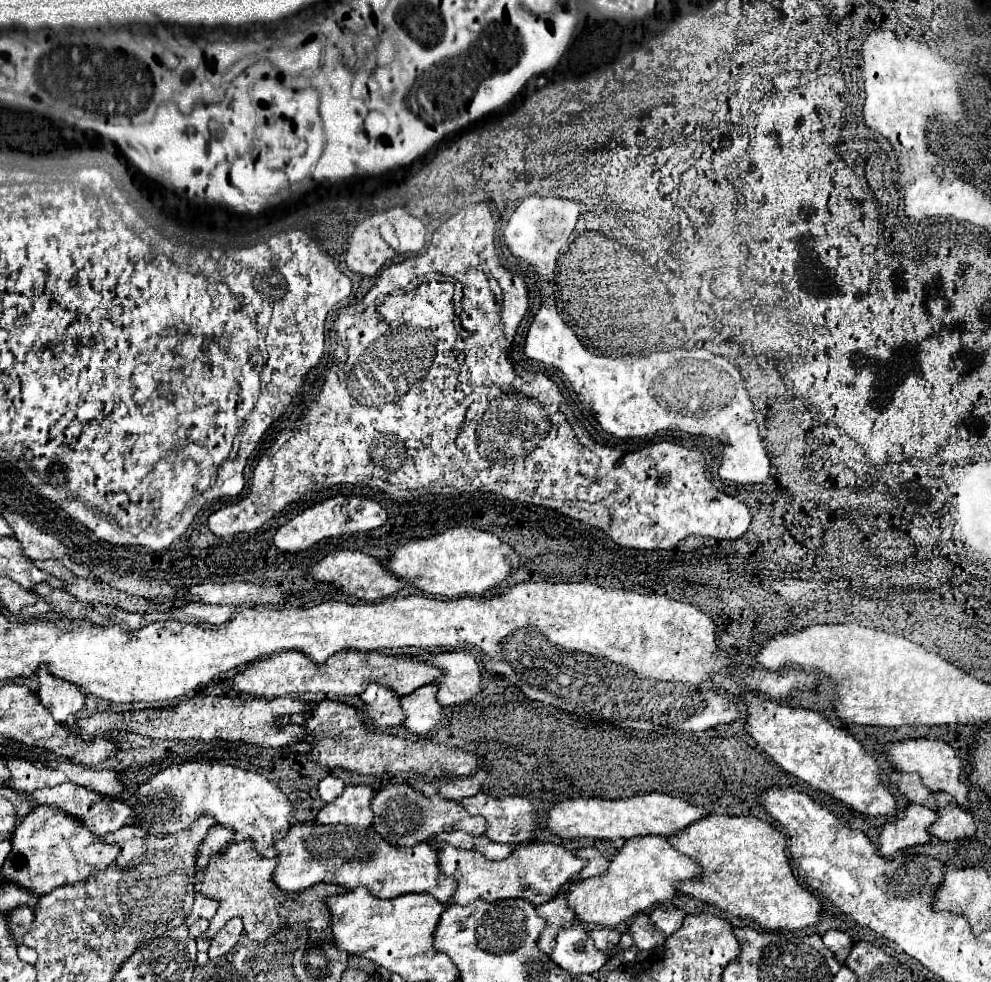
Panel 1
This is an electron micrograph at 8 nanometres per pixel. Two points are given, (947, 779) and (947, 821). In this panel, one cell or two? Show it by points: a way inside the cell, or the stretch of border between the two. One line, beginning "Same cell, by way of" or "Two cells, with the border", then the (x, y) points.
Two cells, with the border (935, 793), (947, 792), (951, 794), (951, 797), (958, 803), (958, 806), (968, 811)

